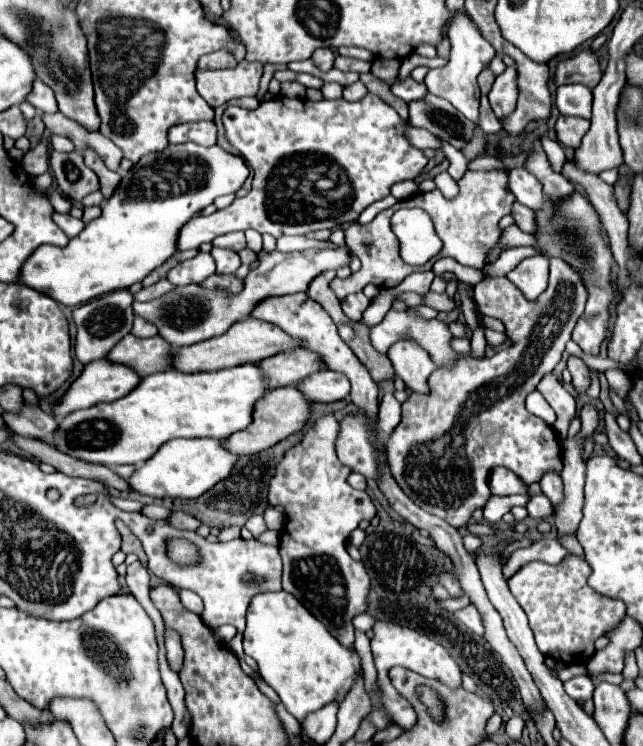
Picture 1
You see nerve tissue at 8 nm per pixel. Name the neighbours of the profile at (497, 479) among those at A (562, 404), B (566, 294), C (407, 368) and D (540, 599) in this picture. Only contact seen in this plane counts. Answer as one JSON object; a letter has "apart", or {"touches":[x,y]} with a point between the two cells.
{"A":"apart","B":{"touches":[508,469]},"C":"apart","D":"apart"}

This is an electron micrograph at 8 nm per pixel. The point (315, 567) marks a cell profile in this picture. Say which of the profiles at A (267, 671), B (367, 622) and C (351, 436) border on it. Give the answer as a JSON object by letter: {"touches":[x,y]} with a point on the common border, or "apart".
{"A":{"touches":[317,618]},"B":{"touches":[353,617]},"C":{"touches":[336,450]}}

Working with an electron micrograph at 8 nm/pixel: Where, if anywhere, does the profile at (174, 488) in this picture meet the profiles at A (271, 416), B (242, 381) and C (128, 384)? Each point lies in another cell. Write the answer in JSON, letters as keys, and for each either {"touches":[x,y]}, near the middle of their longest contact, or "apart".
{"A":{"touches":[230,450]},"B":{"touches":[178,438]},"C":"apart"}

